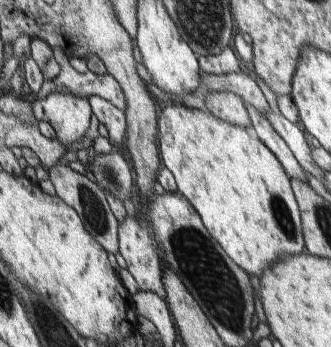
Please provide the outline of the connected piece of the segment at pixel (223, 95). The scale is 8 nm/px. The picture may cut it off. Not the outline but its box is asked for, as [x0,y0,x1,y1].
[204,91,253,131]

